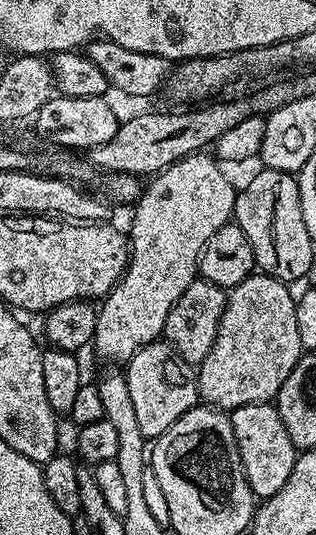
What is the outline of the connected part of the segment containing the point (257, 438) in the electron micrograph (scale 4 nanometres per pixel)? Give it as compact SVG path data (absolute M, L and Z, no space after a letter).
M247 403L230 412L234 441L238 441L238 453L242 457L242 469L257 500L269 499L290 481L290 473L296 464L298 448L290 441L286 425L272 403Z

